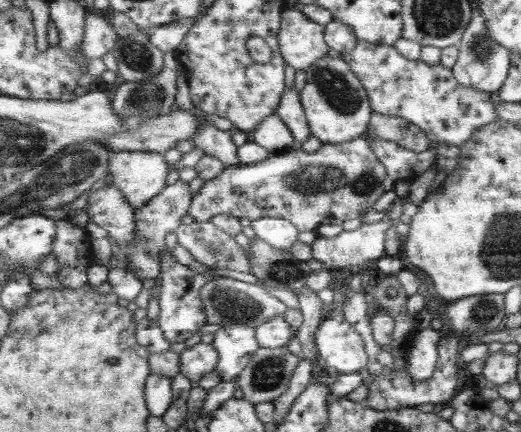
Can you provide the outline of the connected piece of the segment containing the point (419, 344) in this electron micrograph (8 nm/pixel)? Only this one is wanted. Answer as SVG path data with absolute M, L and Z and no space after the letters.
M430 326L416 332L406 358L406 371L412 382L424 382L434 374L438 362L438 342L444 335Z

